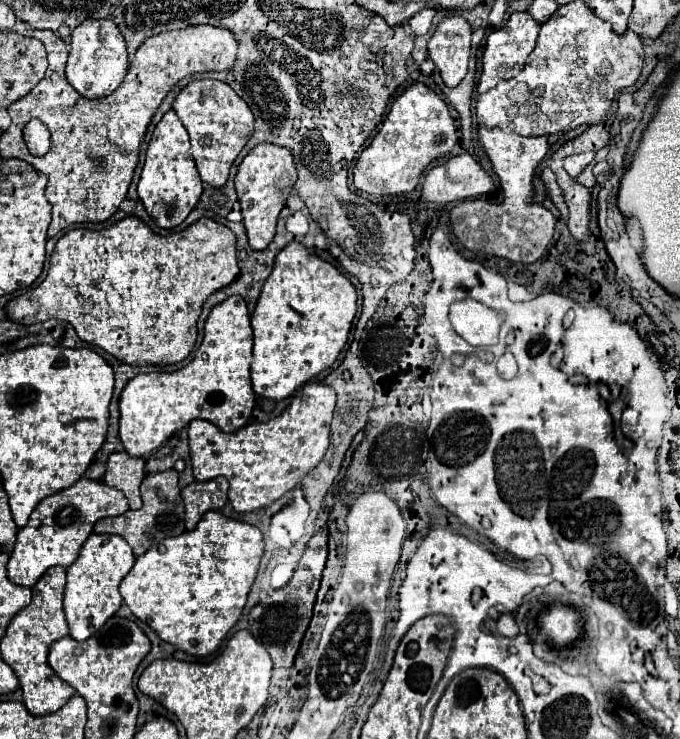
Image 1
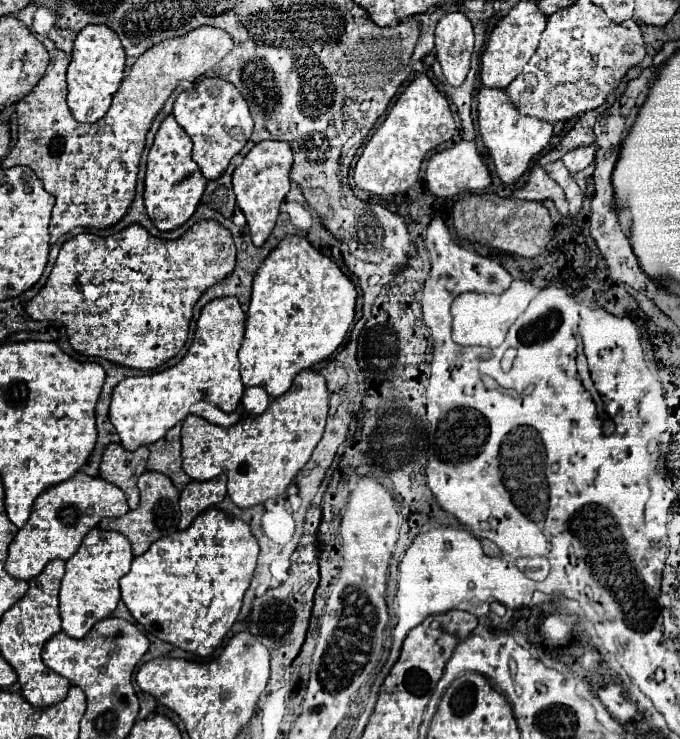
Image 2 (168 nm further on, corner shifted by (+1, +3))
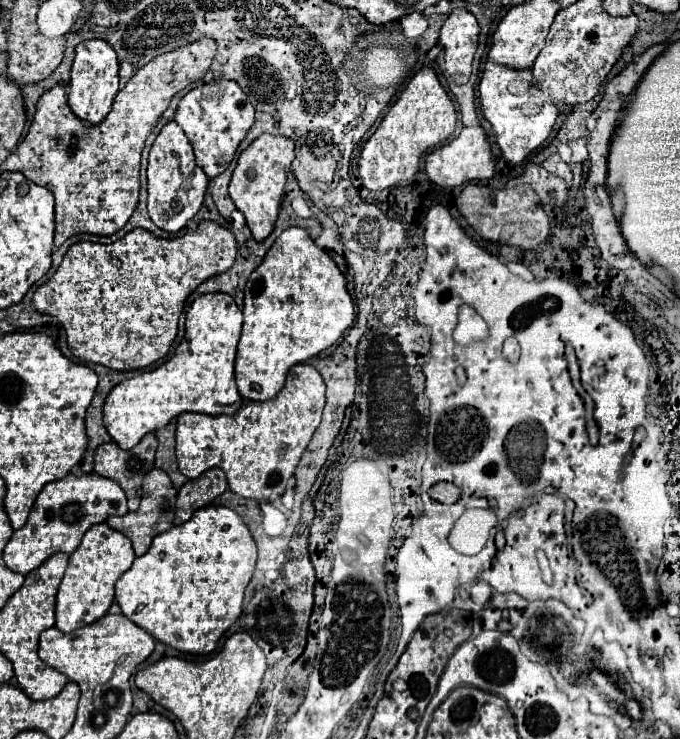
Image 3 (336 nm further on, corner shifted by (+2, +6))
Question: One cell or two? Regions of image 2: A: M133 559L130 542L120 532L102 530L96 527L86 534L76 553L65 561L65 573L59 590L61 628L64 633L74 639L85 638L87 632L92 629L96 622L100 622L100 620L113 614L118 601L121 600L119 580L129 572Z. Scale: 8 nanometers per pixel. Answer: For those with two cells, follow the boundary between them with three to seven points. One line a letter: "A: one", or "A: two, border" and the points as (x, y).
A: one

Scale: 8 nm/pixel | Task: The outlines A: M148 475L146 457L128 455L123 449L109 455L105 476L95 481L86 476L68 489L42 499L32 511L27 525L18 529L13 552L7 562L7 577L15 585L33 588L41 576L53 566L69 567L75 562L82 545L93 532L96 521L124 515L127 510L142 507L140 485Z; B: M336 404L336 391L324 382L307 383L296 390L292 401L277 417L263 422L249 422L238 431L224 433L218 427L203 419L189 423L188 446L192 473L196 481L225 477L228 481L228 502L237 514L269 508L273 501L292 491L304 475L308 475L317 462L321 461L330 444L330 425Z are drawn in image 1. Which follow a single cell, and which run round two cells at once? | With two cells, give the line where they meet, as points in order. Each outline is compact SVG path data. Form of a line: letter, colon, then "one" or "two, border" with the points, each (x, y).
A: two, border (101, 480), (109, 486), (118, 488), (127, 499), (130, 509)
B: one

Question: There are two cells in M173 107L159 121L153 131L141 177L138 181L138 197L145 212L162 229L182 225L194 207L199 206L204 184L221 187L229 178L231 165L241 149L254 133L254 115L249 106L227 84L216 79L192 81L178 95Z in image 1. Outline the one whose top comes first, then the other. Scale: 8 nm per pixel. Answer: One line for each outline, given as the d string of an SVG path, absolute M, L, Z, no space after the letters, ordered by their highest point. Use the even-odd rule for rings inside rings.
M216 79L192 81L178 92L173 111L190 137L190 151L203 184L221 187L231 165L254 133L254 115L249 106L227 84Z
M173 108L167 111L153 131L141 177L138 181L138 197L145 212L162 229L182 225L194 207L199 206L204 184L190 151L190 137Z

